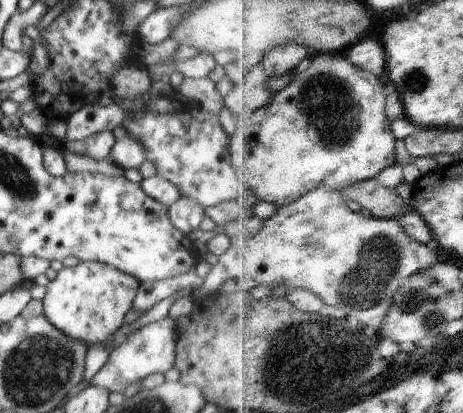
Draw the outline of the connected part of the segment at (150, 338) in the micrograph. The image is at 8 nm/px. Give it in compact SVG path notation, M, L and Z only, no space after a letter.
M169 317L147 323L145 327L129 333L121 344L110 349L101 369L92 377L90 384L104 387L110 392L125 391L126 387L152 373L165 374L175 367L176 347L179 339L177 323Z

